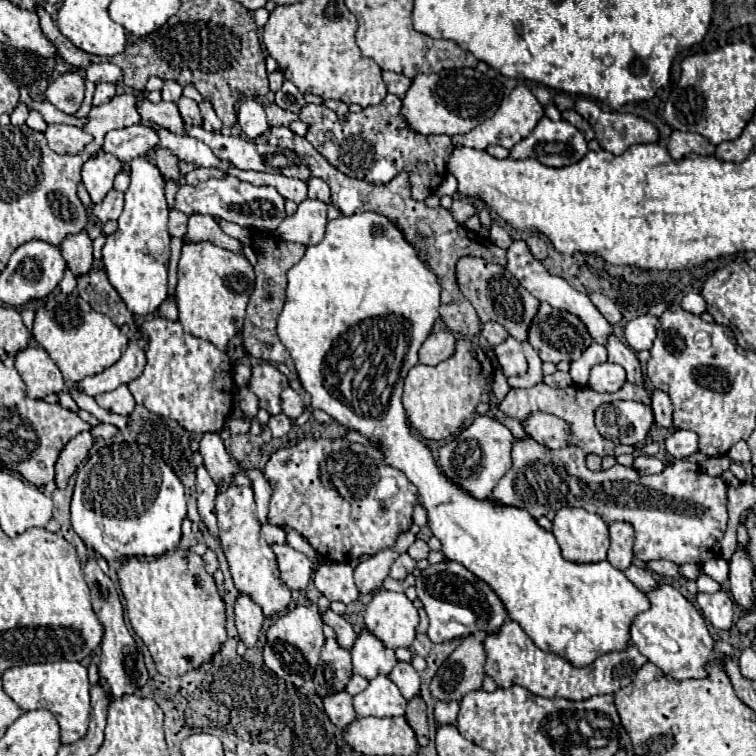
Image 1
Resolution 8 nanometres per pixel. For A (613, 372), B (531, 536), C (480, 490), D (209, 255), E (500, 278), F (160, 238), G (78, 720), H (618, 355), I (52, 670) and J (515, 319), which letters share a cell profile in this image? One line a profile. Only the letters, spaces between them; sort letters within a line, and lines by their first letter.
A
B
C
D
E J
F
G I
H

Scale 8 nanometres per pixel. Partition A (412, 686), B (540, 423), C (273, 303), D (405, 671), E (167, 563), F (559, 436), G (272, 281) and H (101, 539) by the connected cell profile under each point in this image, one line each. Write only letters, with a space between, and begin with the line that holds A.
A D
B F
C G
E
H

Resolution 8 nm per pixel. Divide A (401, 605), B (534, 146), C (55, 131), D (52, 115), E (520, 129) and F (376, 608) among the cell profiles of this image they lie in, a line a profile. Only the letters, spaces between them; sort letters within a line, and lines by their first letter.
A F
B
C
D
E

